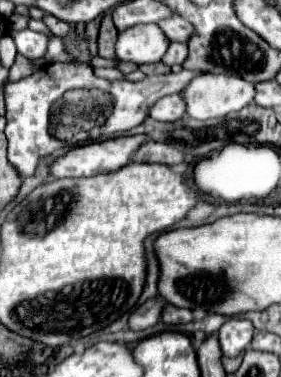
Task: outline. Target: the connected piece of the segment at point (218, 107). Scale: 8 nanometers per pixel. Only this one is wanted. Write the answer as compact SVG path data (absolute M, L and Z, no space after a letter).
M202 73L190 81L182 95L186 99L186 113L190 117L212 119L240 111L242 107L252 103L256 89L242 77Z

